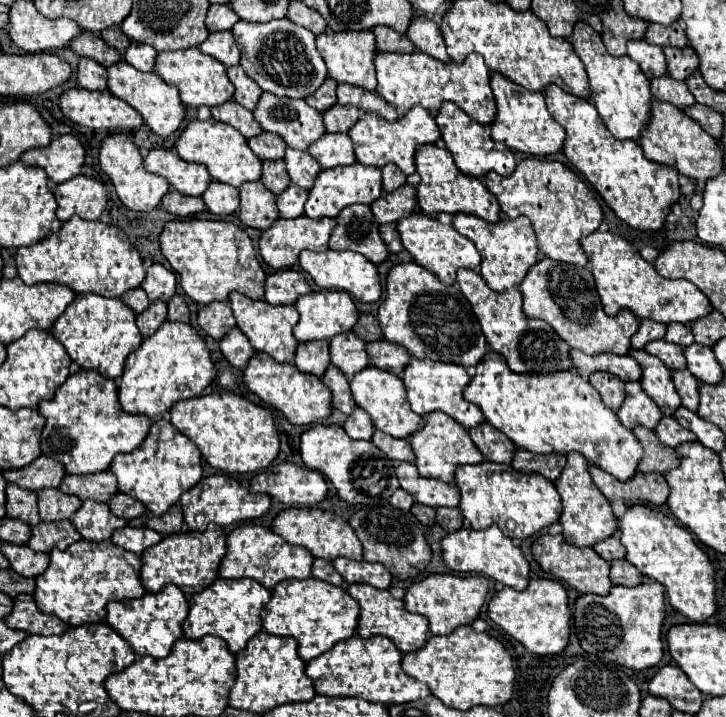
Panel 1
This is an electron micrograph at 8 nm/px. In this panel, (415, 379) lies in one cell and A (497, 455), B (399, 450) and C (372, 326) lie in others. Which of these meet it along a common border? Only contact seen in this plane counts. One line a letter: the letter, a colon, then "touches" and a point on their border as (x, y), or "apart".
A: touches (476, 425)
B: apart
C: apart

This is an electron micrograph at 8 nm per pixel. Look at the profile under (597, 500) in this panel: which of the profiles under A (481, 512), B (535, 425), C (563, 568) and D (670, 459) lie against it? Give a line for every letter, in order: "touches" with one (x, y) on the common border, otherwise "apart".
A: touches (559, 499)
B: touches (580, 454)
C: touches (573, 544)
D: apart

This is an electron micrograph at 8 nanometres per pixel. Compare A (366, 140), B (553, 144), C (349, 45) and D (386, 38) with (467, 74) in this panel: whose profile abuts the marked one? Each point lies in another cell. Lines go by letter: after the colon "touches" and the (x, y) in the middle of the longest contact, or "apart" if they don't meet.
A: touches (420, 106)
B: touches (493, 97)
C: touches (375, 71)
D: touches (396, 52)

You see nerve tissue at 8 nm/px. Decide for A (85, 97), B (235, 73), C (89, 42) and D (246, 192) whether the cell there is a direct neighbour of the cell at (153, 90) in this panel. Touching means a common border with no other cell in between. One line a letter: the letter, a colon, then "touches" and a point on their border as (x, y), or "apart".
A: touches (127, 103)
B: apart
C: touches (114, 63)
D: apart

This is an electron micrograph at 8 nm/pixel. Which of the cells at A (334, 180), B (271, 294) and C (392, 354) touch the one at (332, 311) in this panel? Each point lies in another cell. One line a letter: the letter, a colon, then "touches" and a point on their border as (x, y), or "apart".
A: apart
B: touches (301, 295)
C: apart

